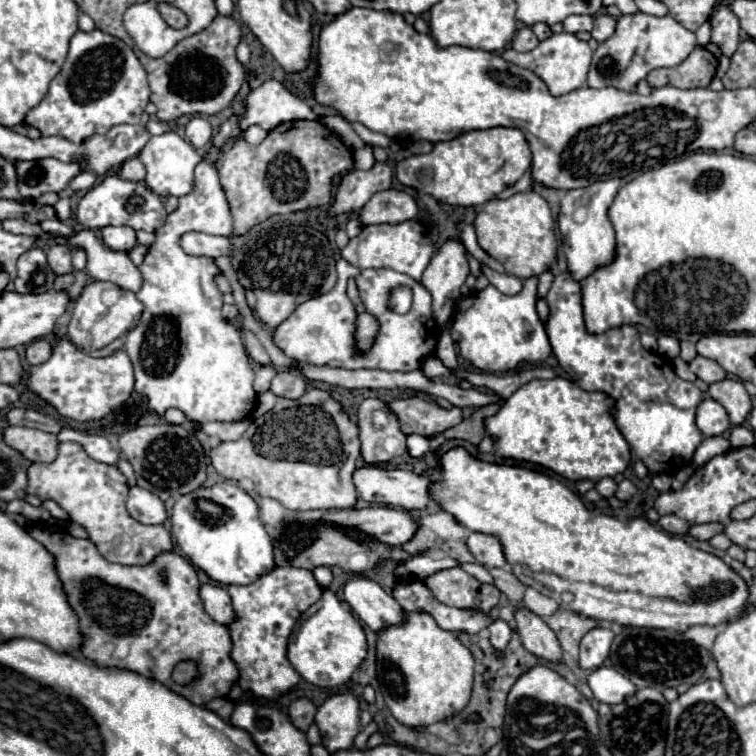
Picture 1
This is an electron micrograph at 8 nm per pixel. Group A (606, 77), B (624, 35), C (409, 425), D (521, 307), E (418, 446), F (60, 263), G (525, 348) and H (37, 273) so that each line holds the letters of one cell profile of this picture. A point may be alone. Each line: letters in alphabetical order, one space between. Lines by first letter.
A B
C
D G
E
F
H

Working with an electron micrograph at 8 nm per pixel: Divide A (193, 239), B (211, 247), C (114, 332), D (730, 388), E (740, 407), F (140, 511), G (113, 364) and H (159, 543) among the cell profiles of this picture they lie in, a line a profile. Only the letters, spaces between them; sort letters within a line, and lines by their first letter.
A B
C
D E
F
G
H

